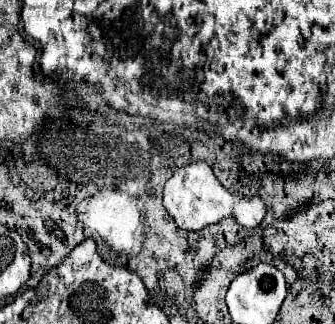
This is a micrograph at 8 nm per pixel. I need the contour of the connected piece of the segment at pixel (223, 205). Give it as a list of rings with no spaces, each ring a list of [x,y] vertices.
[[[193,162],[193,164],[183,166],[181,170],[177,170],[177,174],[173,174],[163,188],[163,206],[171,214],[171,218],[175,220],[177,226],[181,230],[187,231],[199,231],[205,226],[217,224],[223,218],[229,218],[229,216],[241,218],[245,228],[257,228],[267,214],[265,202],[261,198],[255,198],[255,196],[241,198],[241,196],[227,192],[219,184],[219,180],[215,178],[215,174],[207,162]]]

